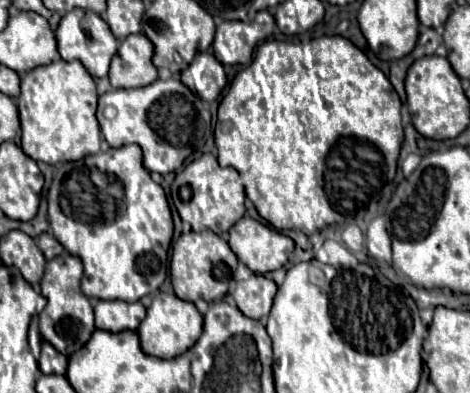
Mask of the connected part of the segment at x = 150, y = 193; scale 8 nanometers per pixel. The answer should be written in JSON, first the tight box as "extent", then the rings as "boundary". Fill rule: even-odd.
{"extent":[48,145,173,301],"boundary":[[[123,145],[103,155],[107,171],[113,171],[125,187],[125,211],[113,223],[84,223],[63,215],[59,207],[59,185],[53,182],[48,190],[48,215],[55,239],[75,257],[83,261],[85,273],[81,289],[87,297],[139,301],[143,295],[153,295],[167,277],[167,251],[173,237],[171,209],[165,191],[157,185],[143,167],[143,153],[137,145]]]}

